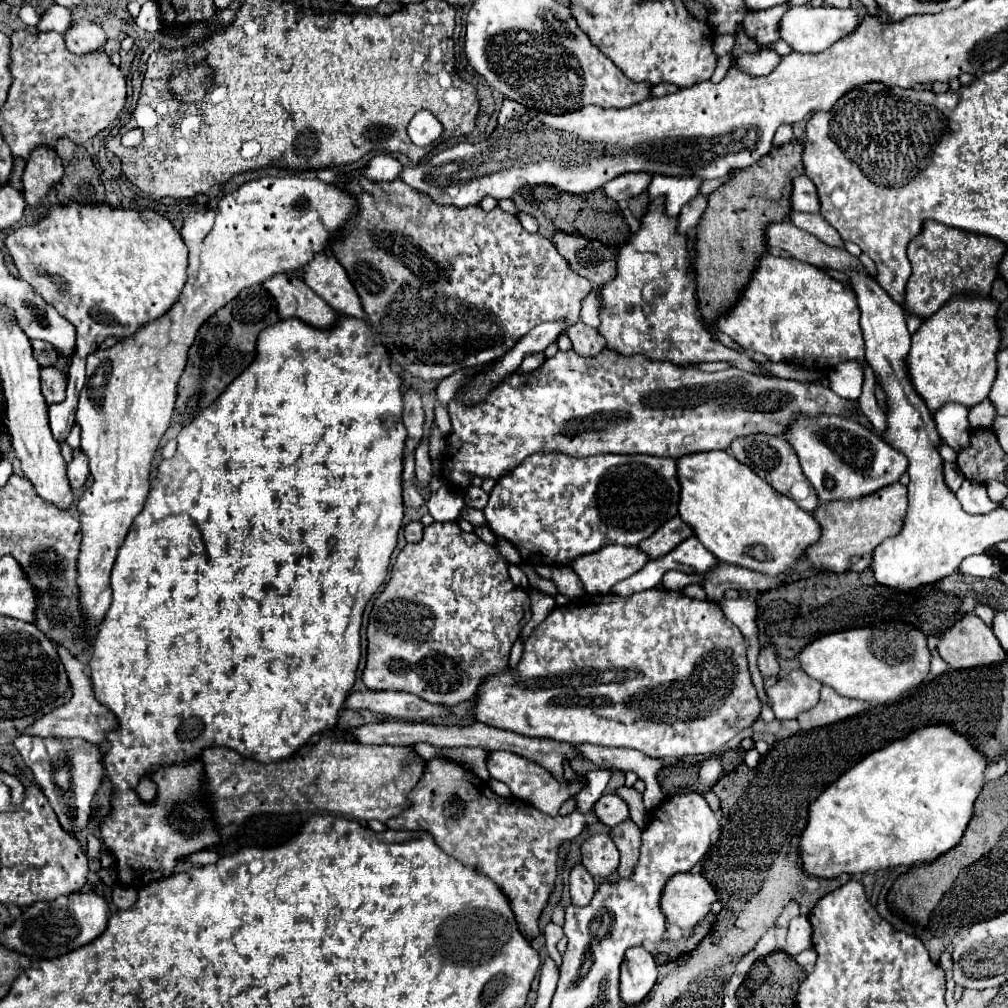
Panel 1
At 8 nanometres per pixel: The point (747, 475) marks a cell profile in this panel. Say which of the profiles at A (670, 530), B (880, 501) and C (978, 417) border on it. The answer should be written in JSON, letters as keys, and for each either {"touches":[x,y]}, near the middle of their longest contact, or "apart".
{"A":{"touches":[687,523]},"B":{"touches":[812,544]},"C":"apart"}

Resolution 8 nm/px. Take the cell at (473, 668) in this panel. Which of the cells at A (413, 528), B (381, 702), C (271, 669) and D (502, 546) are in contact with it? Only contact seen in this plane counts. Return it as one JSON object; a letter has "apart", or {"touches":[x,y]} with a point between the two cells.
{"A":{"touches":[420,538]},"B":{"touches":[410,692]},"C":{"touches":[385,581]},"D":{"touches":[501,555]}}

